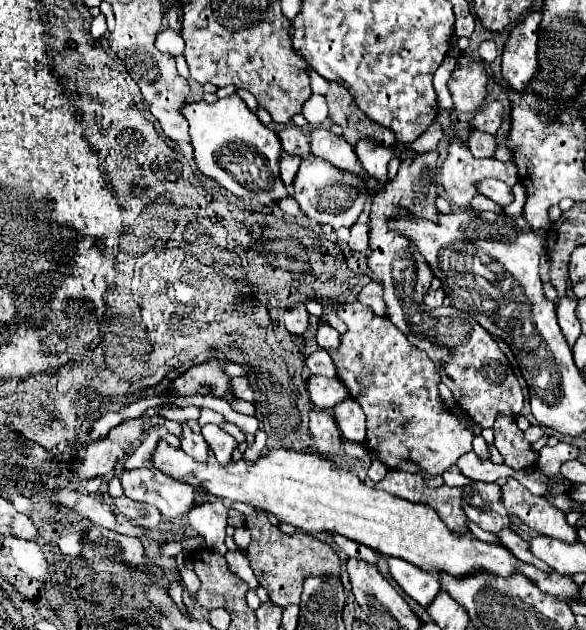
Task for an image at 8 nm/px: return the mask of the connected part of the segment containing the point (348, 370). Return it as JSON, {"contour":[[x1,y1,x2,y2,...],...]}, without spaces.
{"contour":[[347,302,337,310,337,316,347,324,347,332,341,336,339,350,329,350,329,354,339,370,341,382,351,390,351,398,359,402,359,406,365,410,365,446,371,448,375,456,389,468,395,468,401,460,409,458,429,474,441,474,445,468,453,466,459,456,471,452,473,434,449,414,449,410,439,398,439,374,433,360,417,346,413,346,387,316,377,318,377,314,369,310,369,306,361,306,359,302]]}

